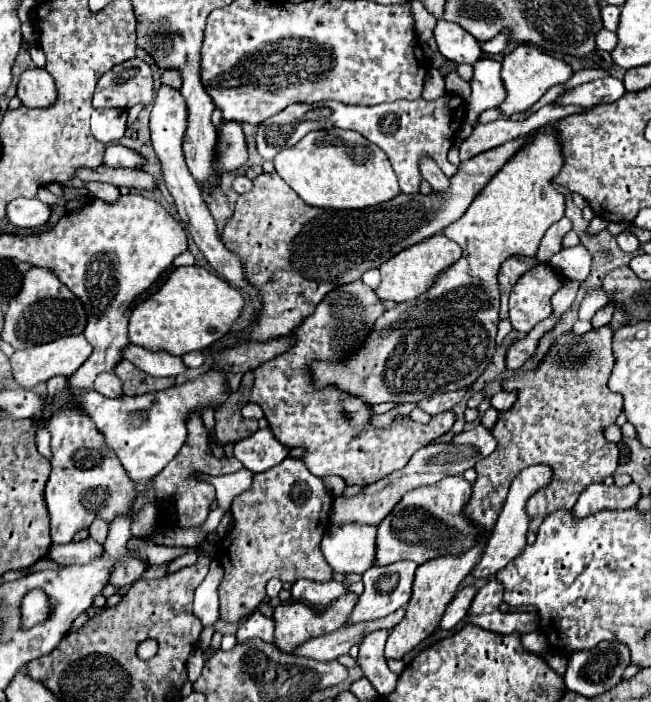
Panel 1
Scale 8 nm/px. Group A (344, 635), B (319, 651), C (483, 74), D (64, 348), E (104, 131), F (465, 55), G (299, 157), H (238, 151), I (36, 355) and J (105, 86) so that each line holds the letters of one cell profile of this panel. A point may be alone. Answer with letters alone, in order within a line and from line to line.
A B
C
D I
E
F
G
H
J

